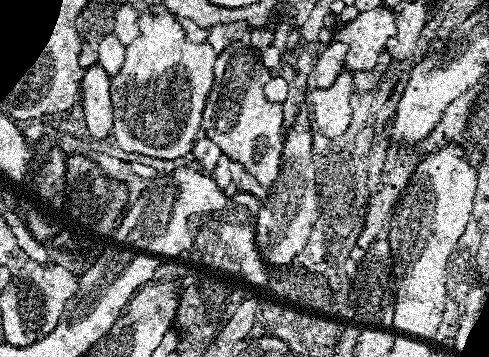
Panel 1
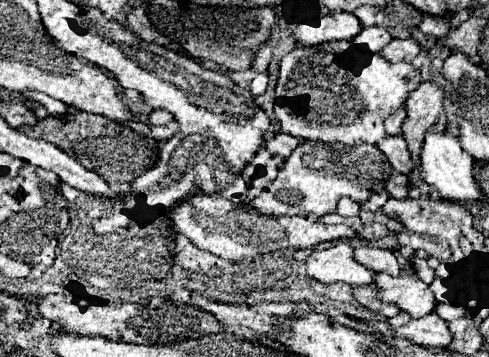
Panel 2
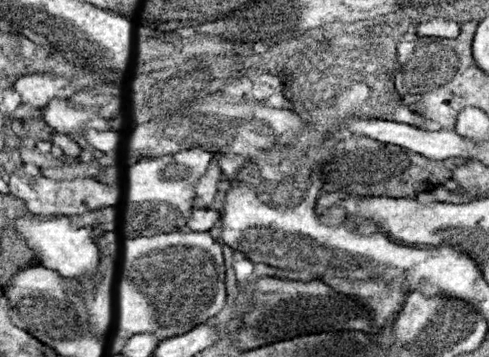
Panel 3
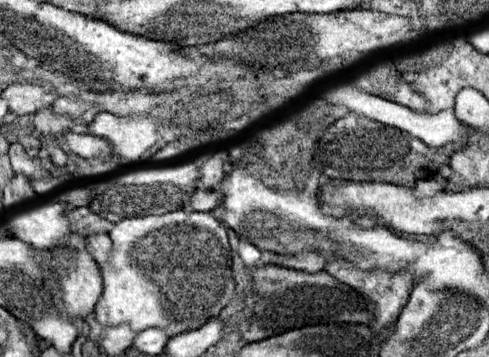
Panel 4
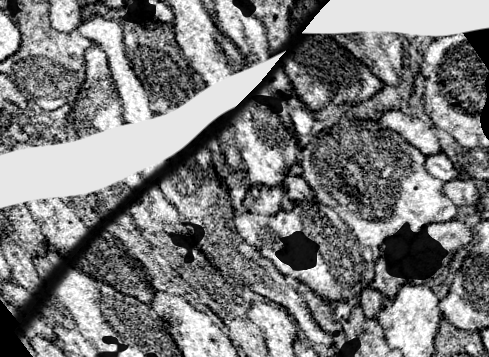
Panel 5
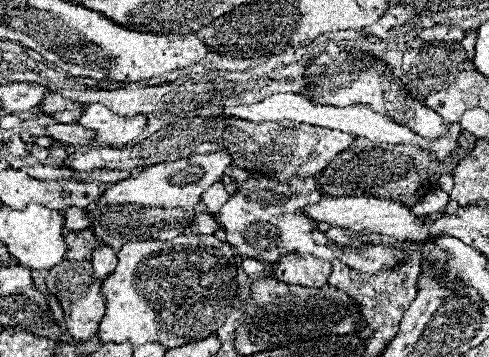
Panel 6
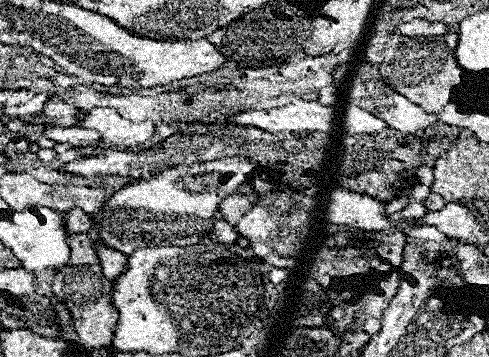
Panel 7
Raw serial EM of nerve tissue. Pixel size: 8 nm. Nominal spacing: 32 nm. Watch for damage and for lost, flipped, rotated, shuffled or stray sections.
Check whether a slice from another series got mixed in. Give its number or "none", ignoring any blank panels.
none

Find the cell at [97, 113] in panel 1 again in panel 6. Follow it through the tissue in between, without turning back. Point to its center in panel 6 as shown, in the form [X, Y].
[188, 356]

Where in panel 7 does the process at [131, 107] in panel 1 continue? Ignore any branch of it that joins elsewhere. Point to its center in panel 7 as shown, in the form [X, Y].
[198, 301]

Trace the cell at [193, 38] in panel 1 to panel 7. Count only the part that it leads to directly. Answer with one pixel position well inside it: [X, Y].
[112, 262]

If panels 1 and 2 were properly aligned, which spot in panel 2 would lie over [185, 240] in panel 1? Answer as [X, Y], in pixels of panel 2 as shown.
[190, 129]

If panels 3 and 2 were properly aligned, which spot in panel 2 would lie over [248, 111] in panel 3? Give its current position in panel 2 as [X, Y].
[208, 235]

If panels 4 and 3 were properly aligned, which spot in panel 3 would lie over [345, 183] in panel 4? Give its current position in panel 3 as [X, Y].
[343, 197]

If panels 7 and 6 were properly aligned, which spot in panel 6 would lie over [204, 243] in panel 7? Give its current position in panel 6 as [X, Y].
[182, 235]

